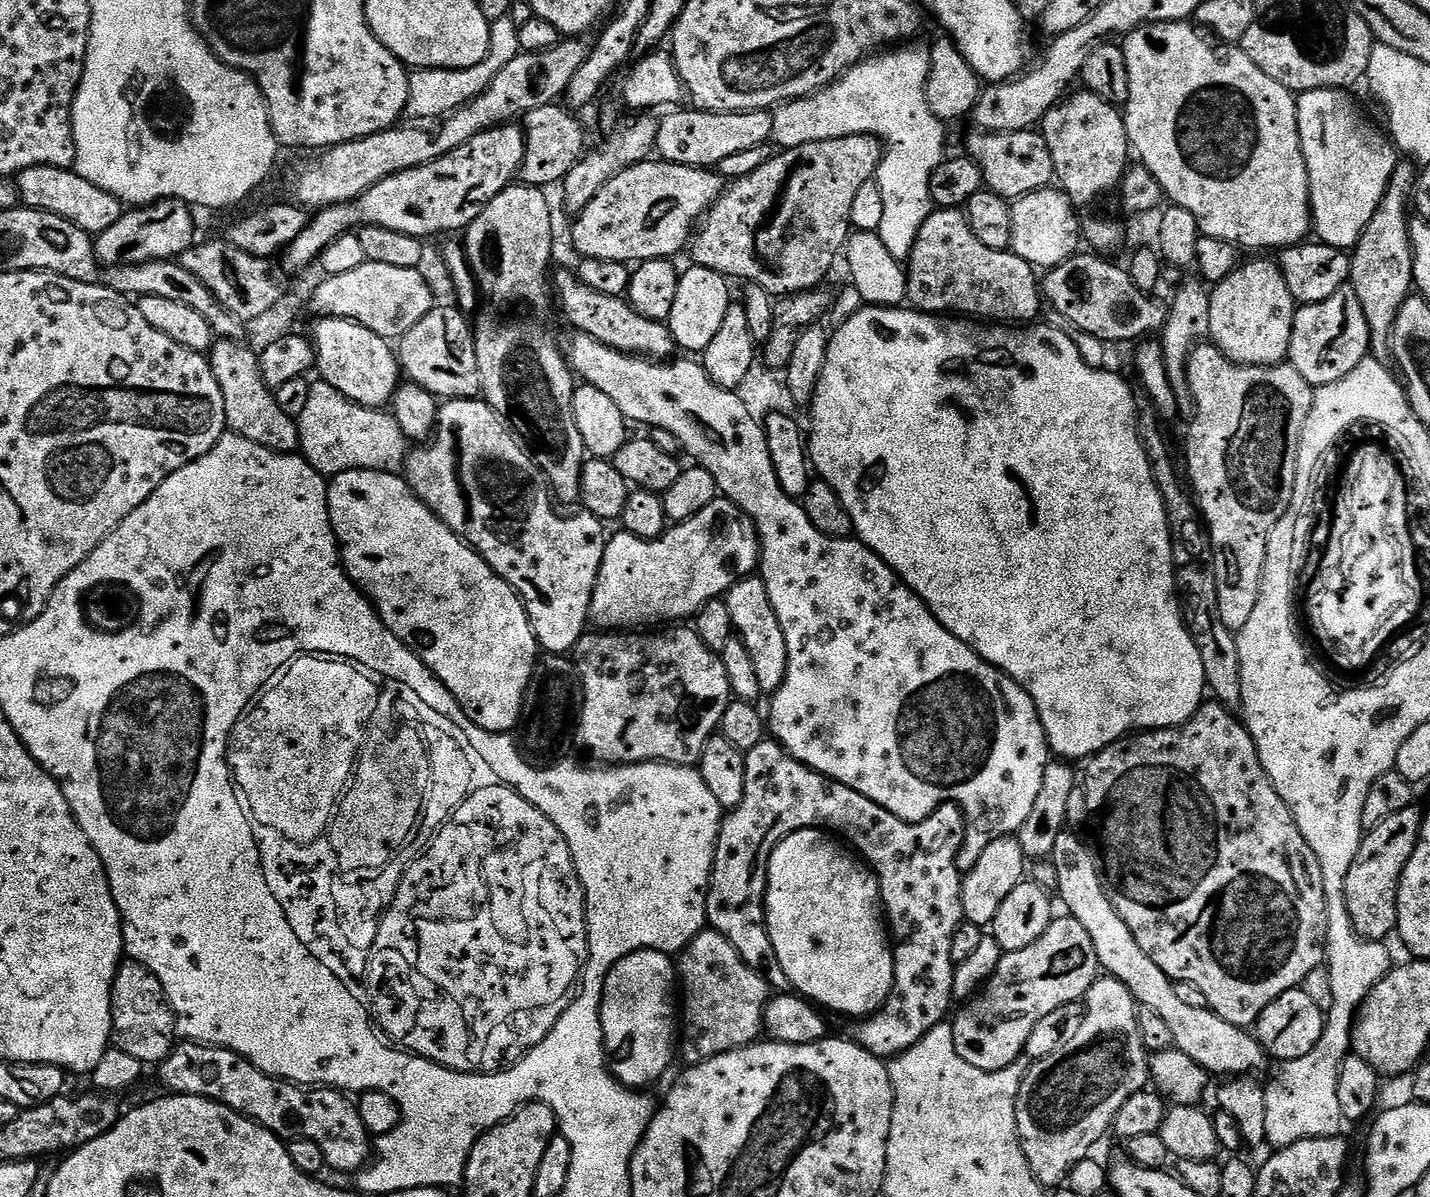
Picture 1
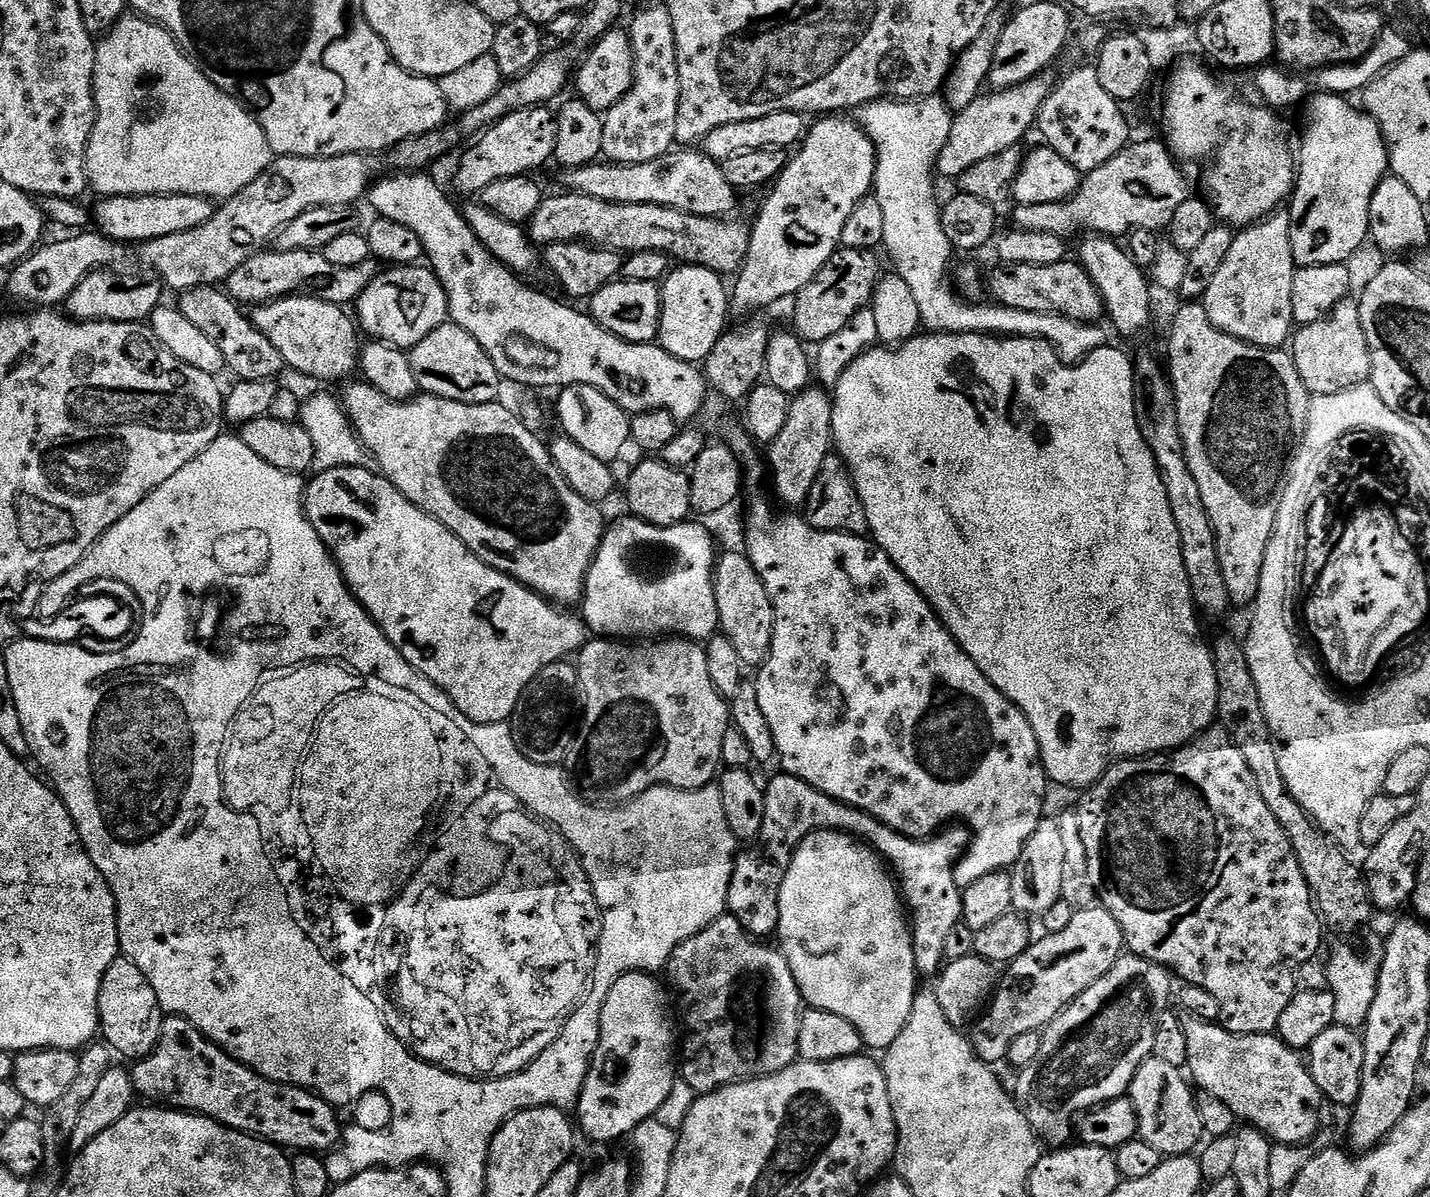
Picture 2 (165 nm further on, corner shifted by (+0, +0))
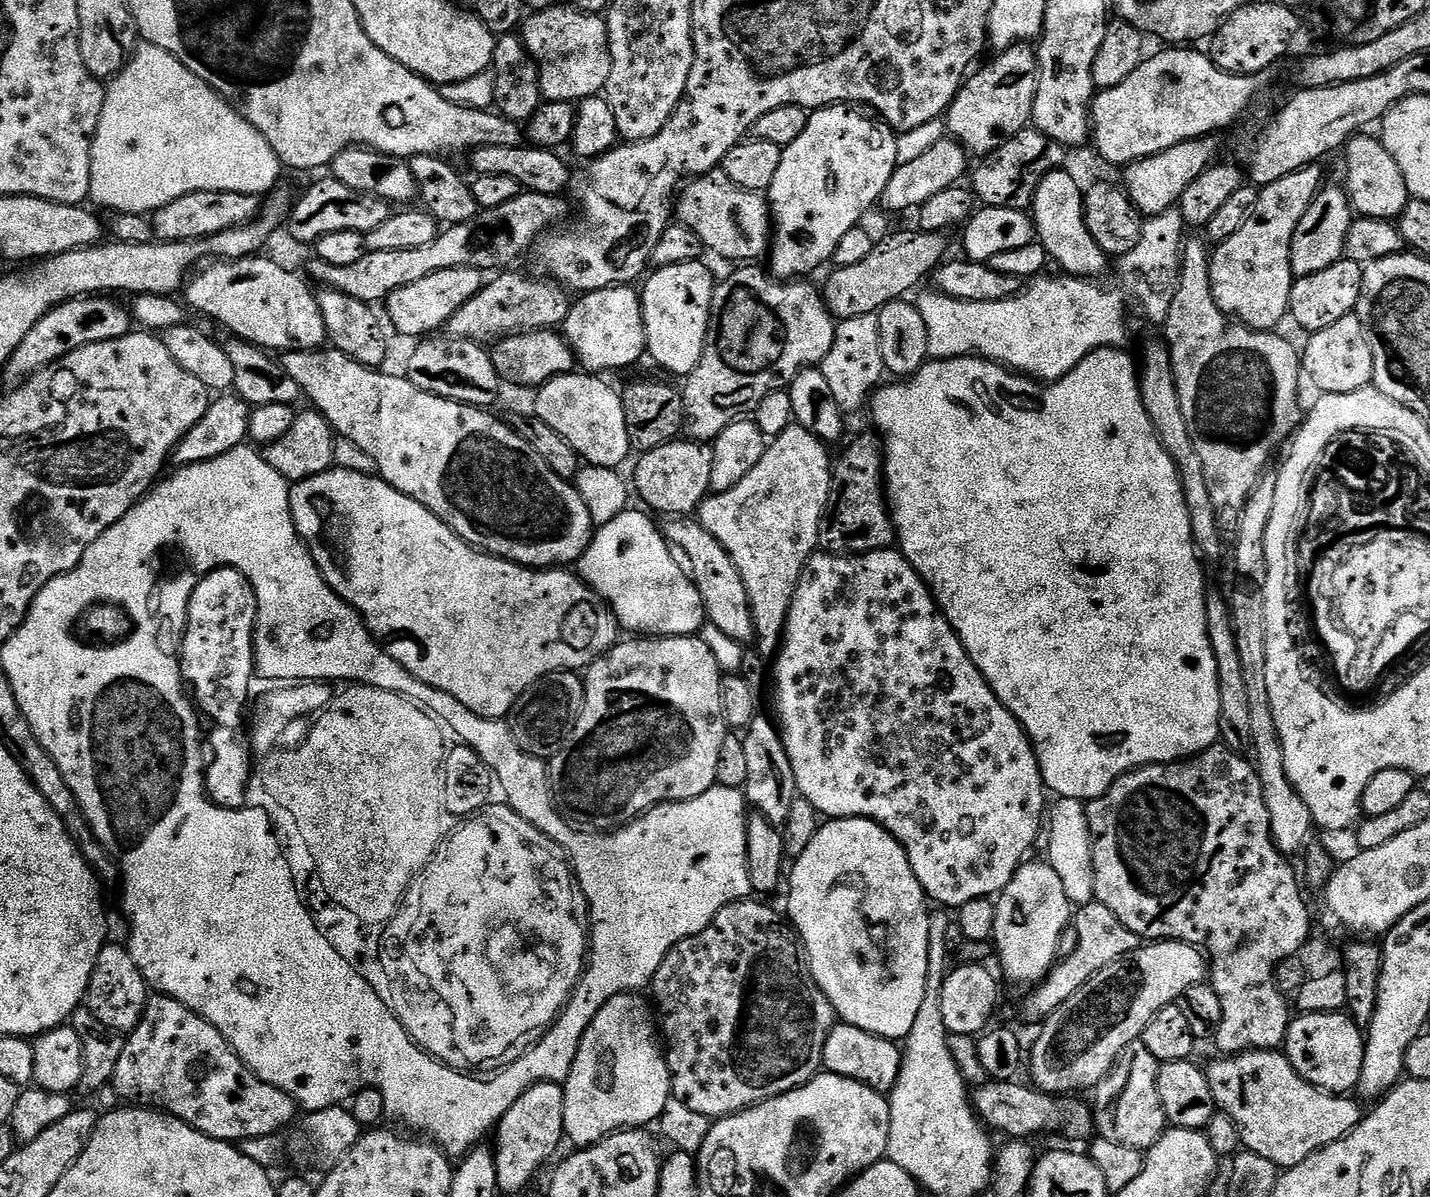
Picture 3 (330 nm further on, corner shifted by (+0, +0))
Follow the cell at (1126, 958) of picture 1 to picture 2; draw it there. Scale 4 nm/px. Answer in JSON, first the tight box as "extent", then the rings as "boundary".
{"extent":[1184,1016,1322,1144],"boundary":[[[1184,1016],[1186,1030],[1187,1071],[1192,1071],[1191,1079],[1196,1079],[1195,1087],[1201,1093],[1218,1098],[1232,1111],[1237,1121],[1245,1120],[1257,1128],[1269,1141],[1280,1144],[1304,1144],[1316,1132],[1320,1124],[1320,1104],[1322,1097],[1314,1082],[1307,1063],[1297,1049],[1288,1047],[1279,1035],[1239,1036],[1227,1032],[1219,1023],[1199,1020],[1193,1016]]]}

